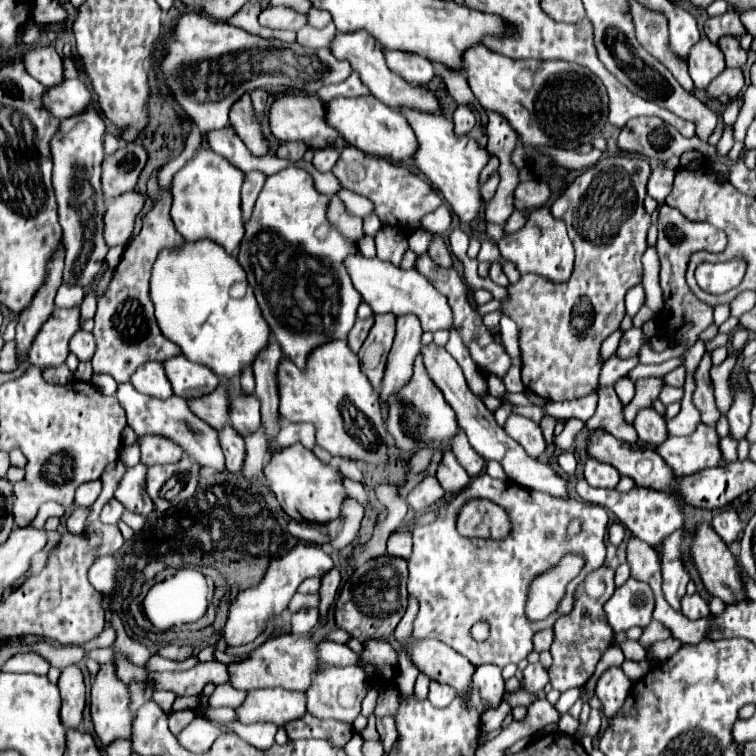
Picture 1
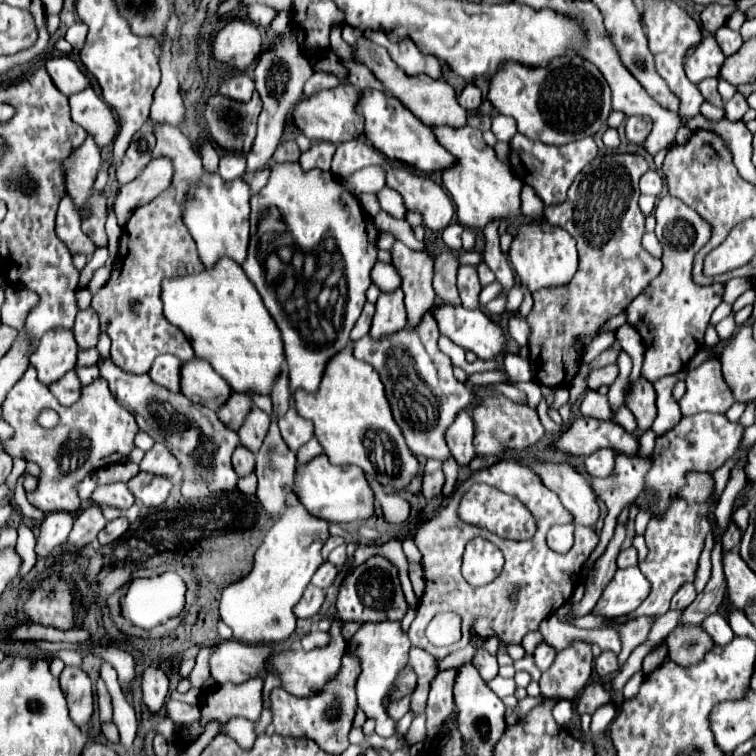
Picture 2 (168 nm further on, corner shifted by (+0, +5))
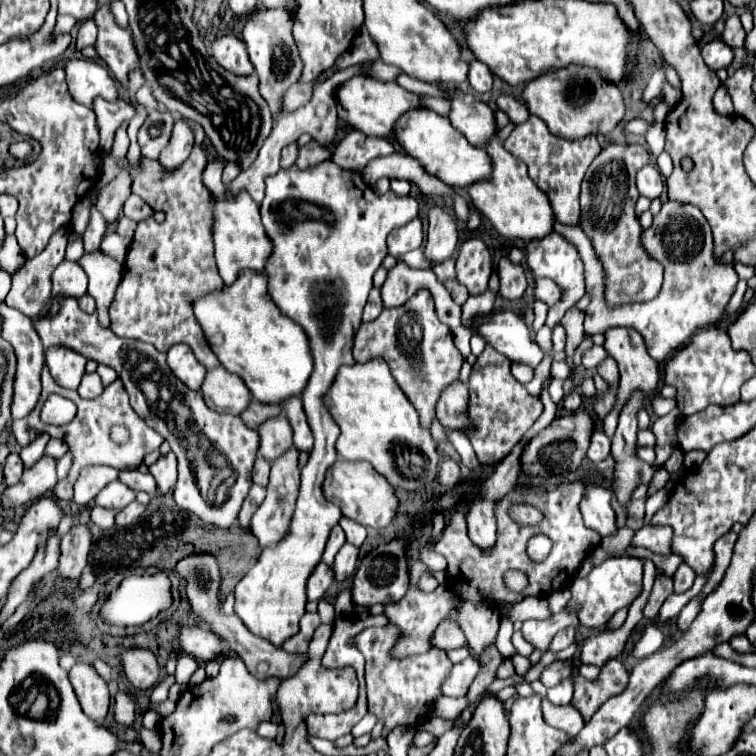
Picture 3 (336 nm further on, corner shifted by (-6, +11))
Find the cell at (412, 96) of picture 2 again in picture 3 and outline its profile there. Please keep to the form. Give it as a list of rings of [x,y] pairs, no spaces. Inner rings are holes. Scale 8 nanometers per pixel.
[[[454,90],[450,100],[450,124],[466,136],[472,146],[482,146],[490,136],[496,134],[494,112],[470,92]]]

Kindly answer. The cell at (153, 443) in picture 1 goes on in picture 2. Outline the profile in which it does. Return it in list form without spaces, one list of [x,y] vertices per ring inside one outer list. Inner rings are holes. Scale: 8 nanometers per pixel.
[[[154,444],[154,448],[150,452],[146,452],[142,464],[140,464],[142,472],[150,472],[150,474],[164,474],[164,476],[174,476],[178,472],[178,464],[176,458],[172,458],[172,454],[162,446],[162,444]]]

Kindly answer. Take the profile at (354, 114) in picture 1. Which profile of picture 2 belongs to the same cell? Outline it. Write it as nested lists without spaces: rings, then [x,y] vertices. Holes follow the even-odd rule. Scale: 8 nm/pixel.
[[[362,90],[358,110],[366,118],[366,128],[364,128],[366,138],[372,142],[376,150],[380,150],[390,160],[406,162],[408,166],[424,174],[442,172],[456,164],[456,158],[436,140],[432,128],[422,124],[398,98],[378,90]]]

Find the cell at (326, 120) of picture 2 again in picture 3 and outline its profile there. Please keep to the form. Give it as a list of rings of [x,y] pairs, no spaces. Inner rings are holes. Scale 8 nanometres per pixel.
[[[352,76],[348,82],[344,82],[338,88],[336,94],[336,108],[338,108],[338,120],[350,126],[352,130],[364,132],[366,136],[390,136],[394,122],[400,114],[406,110],[418,106],[418,94],[406,92],[396,82],[382,82],[370,76]]]

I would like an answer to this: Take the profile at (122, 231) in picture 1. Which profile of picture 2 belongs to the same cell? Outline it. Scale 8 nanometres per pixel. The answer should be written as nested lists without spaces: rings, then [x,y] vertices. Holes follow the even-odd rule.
[[[160,156],[160,158],[154,158],[136,180],[124,184],[114,202],[114,214],[118,218],[118,224],[124,226],[136,206],[164,192],[170,186],[172,174],[174,174],[172,160]]]

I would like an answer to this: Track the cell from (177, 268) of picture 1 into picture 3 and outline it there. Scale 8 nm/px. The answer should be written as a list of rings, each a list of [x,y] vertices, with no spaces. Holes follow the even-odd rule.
[[[238,272],[234,284],[194,300],[192,312],[220,364],[228,372],[238,374],[258,402],[268,404],[300,396],[312,372],[310,346],[302,328],[272,302],[262,272]]]

